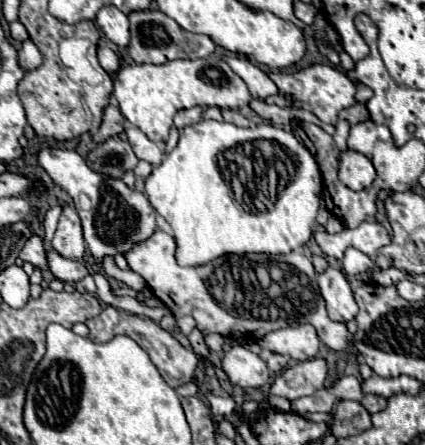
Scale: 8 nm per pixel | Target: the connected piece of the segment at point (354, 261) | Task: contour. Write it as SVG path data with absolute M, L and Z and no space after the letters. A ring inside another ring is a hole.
M349 247L349 251L345 251L345 257L341 263L343 263L343 271L347 275L359 275L359 273L373 269L373 261L365 253L361 253L353 247Z

